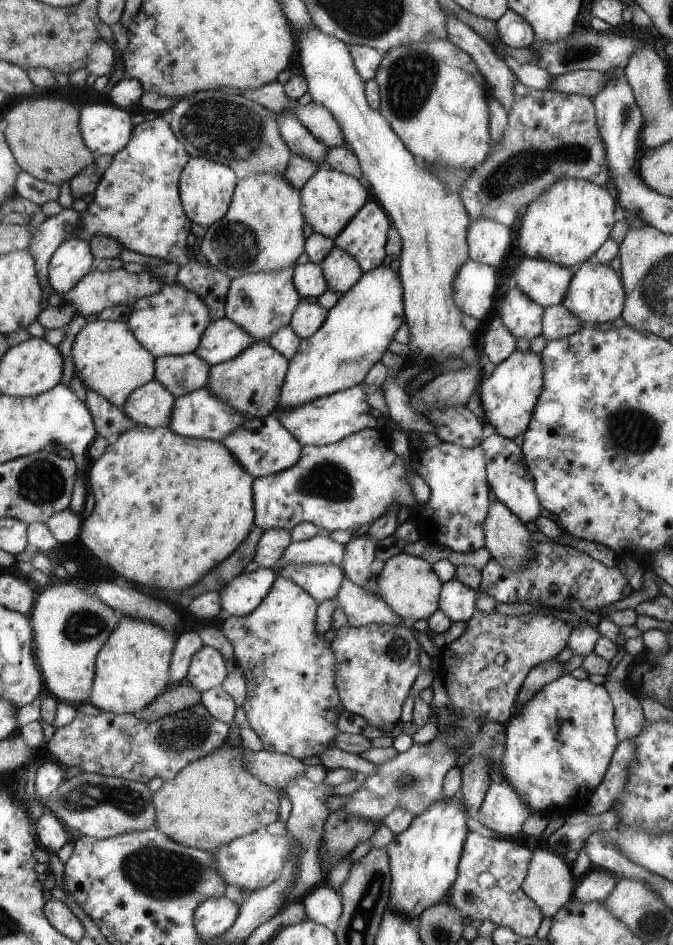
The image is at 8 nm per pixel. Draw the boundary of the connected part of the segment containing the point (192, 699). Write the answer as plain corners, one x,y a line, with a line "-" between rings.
179,682
165,688
149,706
145,706
143,710
135,710
132,716
145,722
153,722
165,715
199,704
199,695
187,682

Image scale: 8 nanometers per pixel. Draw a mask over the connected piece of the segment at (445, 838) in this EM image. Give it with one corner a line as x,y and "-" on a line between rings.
457,794
433,802
425,812
414,816
407,829
393,835
385,847
390,872
387,910
405,918
417,918
429,906
446,900
458,877
458,862
468,832
467,816
463,799

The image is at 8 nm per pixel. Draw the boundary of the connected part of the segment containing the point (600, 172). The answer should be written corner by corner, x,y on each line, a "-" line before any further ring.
529,89
525,96
515,97
513,106
507,112
506,129
501,134
501,140
491,143
486,161
474,166
458,195
470,220
487,218
503,226
511,226
517,220
517,210
521,206
529,205
561,178
581,178
603,186
609,183
610,176
607,172
606,151
595,119
594,100
581,94

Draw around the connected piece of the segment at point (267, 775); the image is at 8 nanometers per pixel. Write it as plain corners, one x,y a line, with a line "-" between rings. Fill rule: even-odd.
265,749
241,752
241,762
259,782
276,791
285,788
293,778
303,776
305,767
301,760
281,753
267,752

